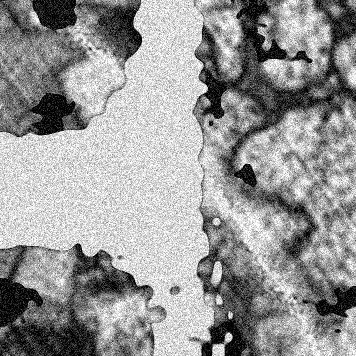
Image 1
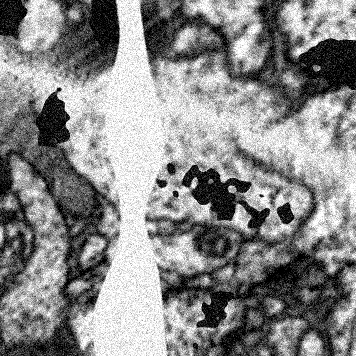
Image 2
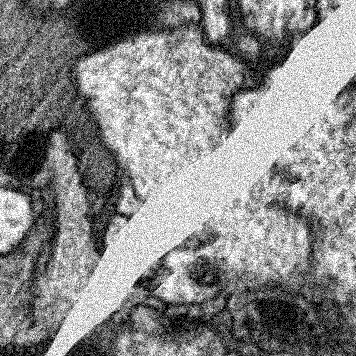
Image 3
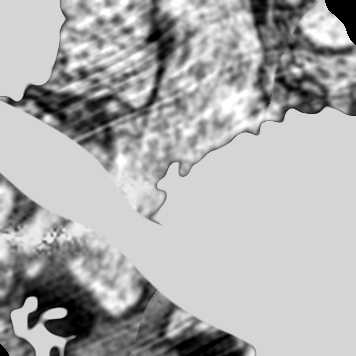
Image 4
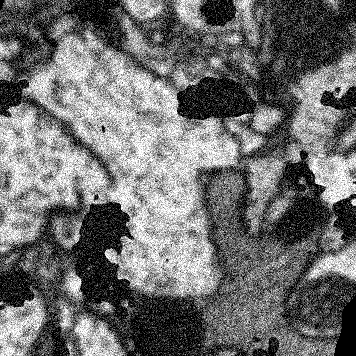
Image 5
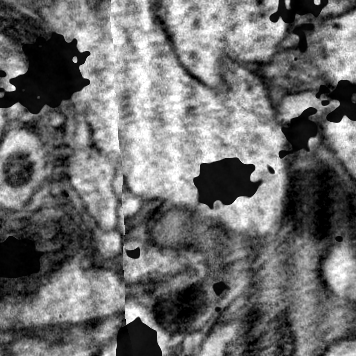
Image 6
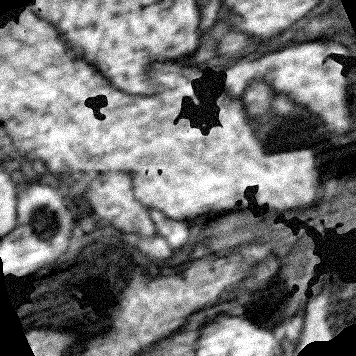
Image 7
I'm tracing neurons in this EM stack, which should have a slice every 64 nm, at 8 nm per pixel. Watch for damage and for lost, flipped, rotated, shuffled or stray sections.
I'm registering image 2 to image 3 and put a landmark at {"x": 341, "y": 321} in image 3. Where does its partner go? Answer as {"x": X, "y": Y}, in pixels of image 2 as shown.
{"x": 340, "y": 277}

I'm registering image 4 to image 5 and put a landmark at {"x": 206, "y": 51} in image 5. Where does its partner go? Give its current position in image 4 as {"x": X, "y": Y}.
{"x": 291, "y": 89}

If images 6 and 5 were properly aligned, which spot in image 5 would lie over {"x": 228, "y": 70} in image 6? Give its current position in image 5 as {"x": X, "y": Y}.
{"x": 55, "y": 208}

